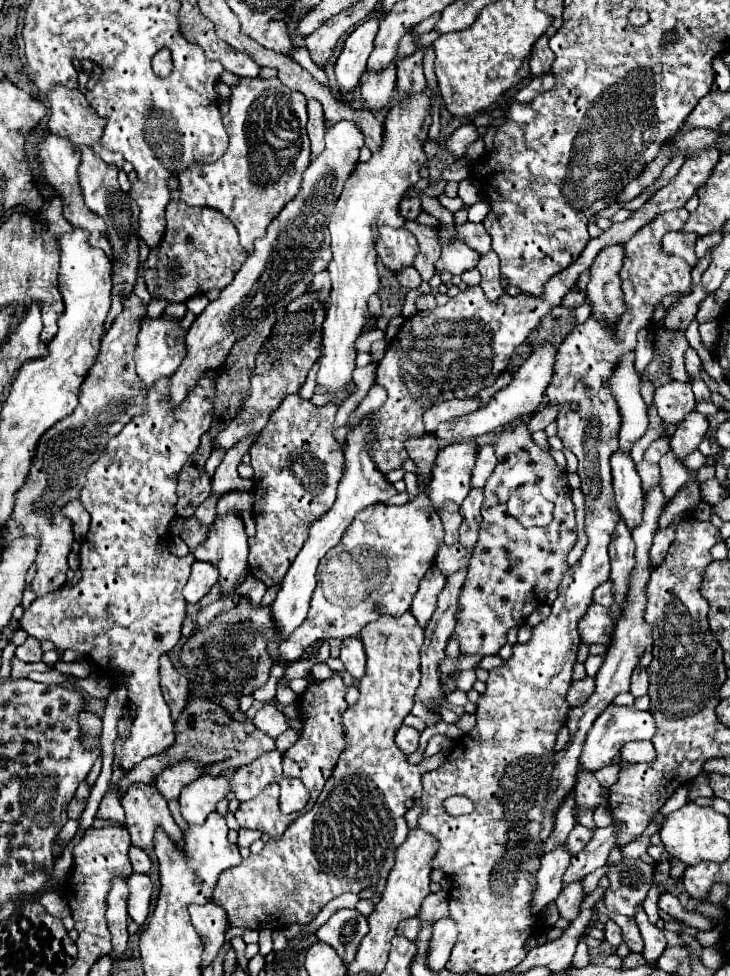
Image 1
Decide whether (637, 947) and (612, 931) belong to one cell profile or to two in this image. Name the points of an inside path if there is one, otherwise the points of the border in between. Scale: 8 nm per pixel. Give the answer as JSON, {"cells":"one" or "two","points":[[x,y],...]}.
{"cells":"two","points":[[610,918],[613,922],[617,923],[619,927],[621,927],[623,942]]}

